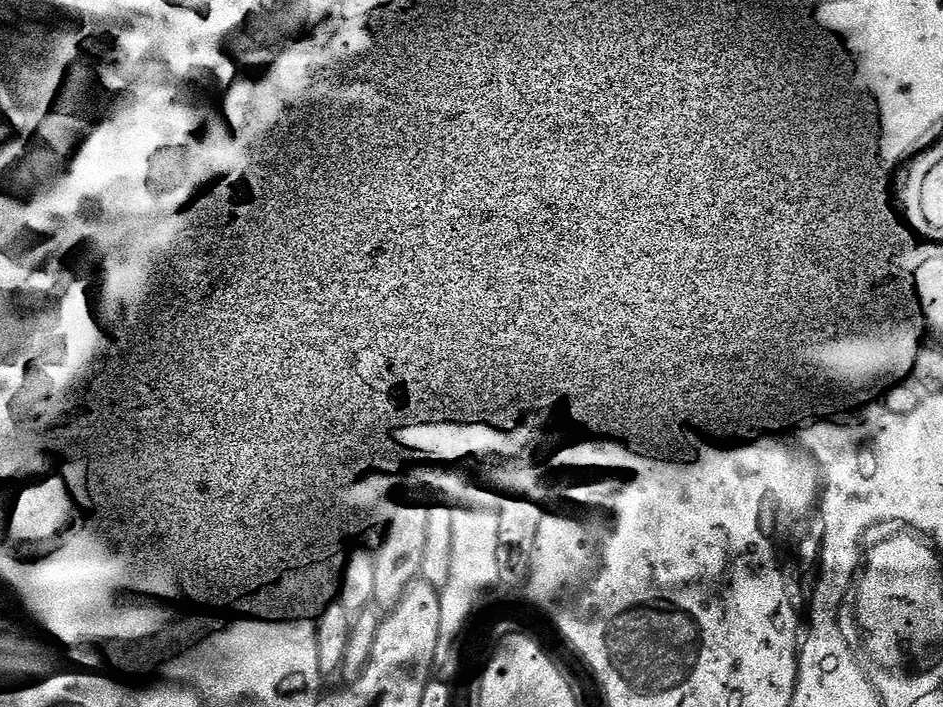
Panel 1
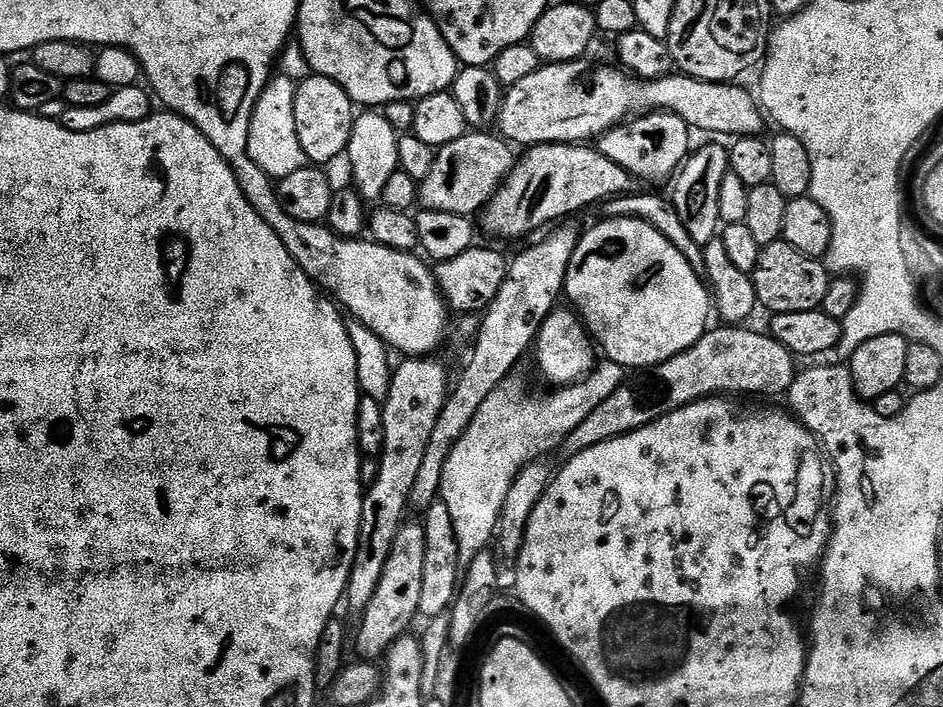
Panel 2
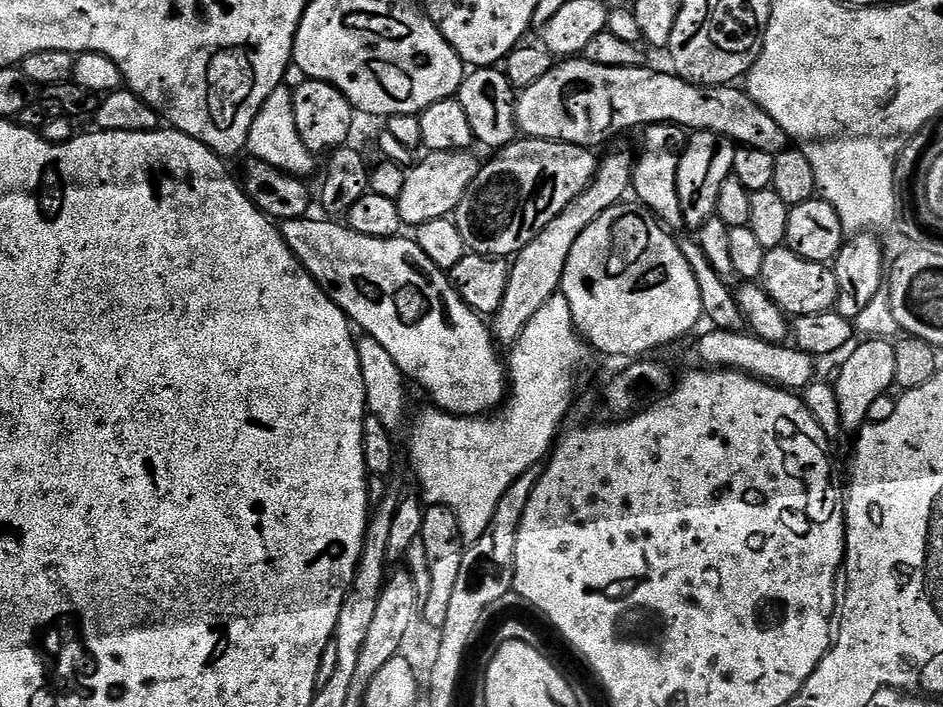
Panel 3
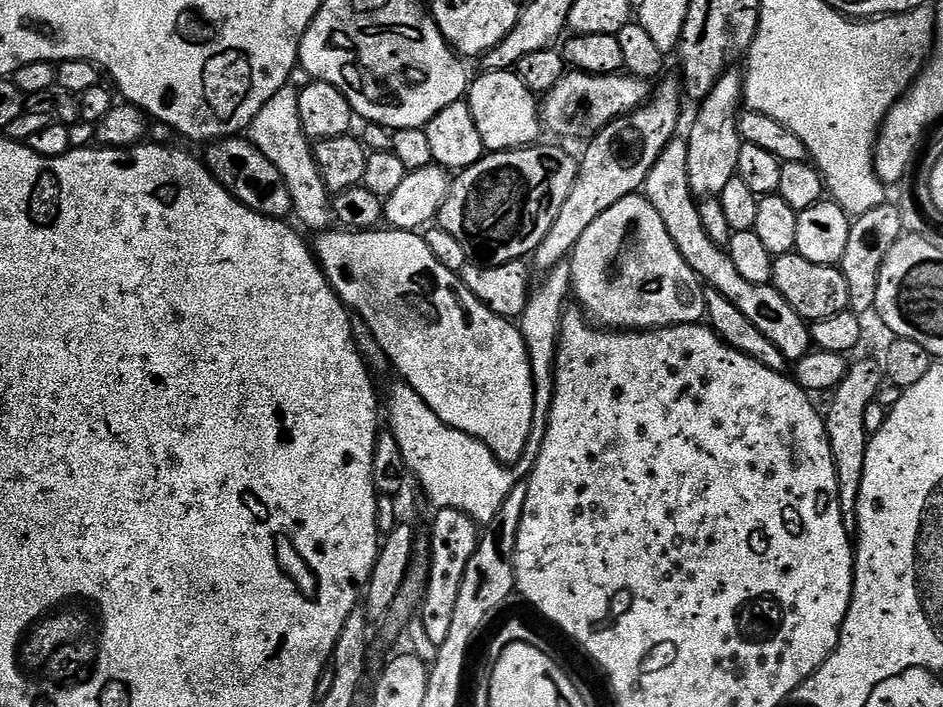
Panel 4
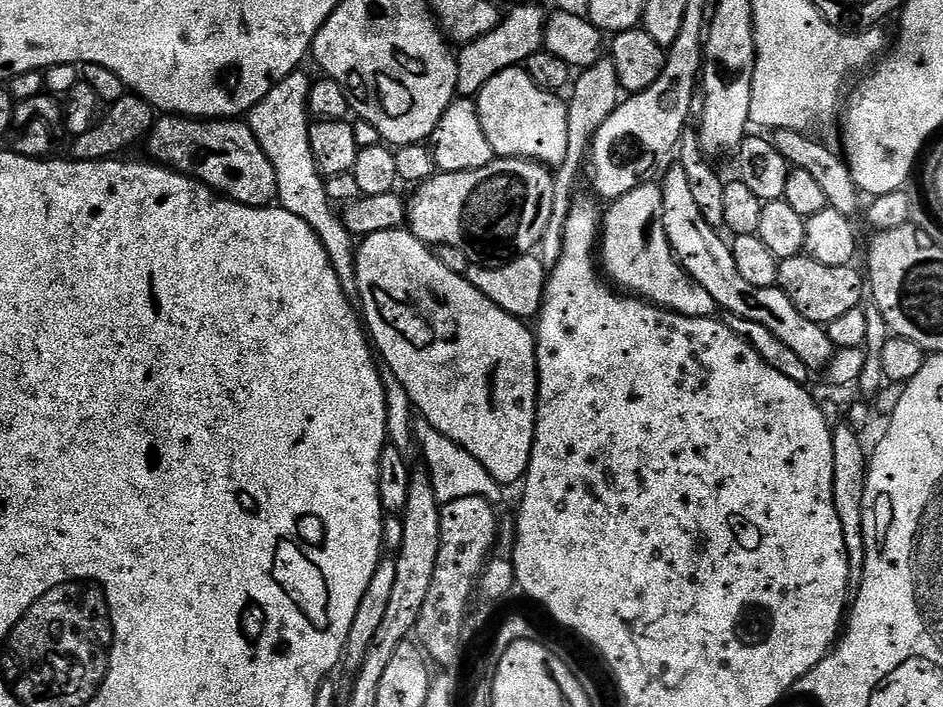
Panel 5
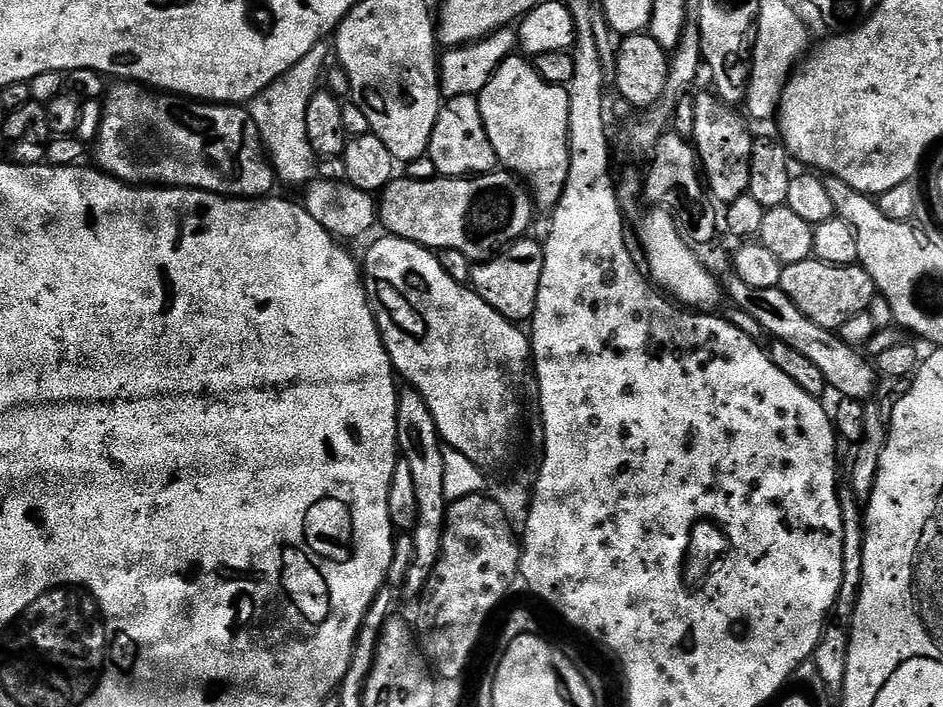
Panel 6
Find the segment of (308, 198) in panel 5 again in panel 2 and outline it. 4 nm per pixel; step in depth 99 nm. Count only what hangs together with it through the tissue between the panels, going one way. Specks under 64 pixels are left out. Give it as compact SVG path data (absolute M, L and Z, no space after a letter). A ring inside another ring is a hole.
M298 44L287 45L278 61L278 70L285 75L273 75L262 90L252 111L250 134L248 135L248 156L266 175L273 178L289 176L294 170L302 170L309 163L299 141L294 122L294 104L297 82L311 75L309 63Z

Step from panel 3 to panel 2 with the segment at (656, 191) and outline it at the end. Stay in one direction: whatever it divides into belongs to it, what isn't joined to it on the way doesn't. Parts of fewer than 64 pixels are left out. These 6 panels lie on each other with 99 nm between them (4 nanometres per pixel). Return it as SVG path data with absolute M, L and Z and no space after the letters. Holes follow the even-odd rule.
M649 112L631 120L625 120L617 128L611 128L608 133L599 137L598 151L606 158L610 158L610 162L622 166L622 170L626 170L630 175L636 177L637 181L644 183L645 180L648 183L645 185L656 186L652 184L664 184L668 179L669 183L684 167L684 161L688 159L694 148L692 136L694 137L693 129L689 128L685 120L678 118L678 114L673 112Z

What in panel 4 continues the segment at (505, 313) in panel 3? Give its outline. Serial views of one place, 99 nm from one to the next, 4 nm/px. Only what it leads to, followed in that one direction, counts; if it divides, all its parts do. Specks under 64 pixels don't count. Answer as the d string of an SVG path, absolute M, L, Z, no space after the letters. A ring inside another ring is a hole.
M663 80L655 85L654 91L636 111L628 113L625 120L612 120L598 135L587 141L585 148L588 149L584 157L579 157L570 198L562 202L562 210L558 210L554 226L550 226L546 238L542 238L536 247L534 261L540 270L561 263L600 214L604 214L616 202L621 202L622 198L643 189L650 170L654 170L654 162L658 162L662 150L666 150L666 146L677 135L676 127L680 124L681 81Z

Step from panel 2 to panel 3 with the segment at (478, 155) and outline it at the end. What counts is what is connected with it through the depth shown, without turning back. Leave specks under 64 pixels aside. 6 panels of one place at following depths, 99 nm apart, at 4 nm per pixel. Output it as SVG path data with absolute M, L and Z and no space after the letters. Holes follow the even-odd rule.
M428 152L425 160L413 163L407 169L406 186L396 201L405 225L415 226L422 222L434 222L434 218L451 217L470 190L474 178L480 172L481 161L466 152Z

